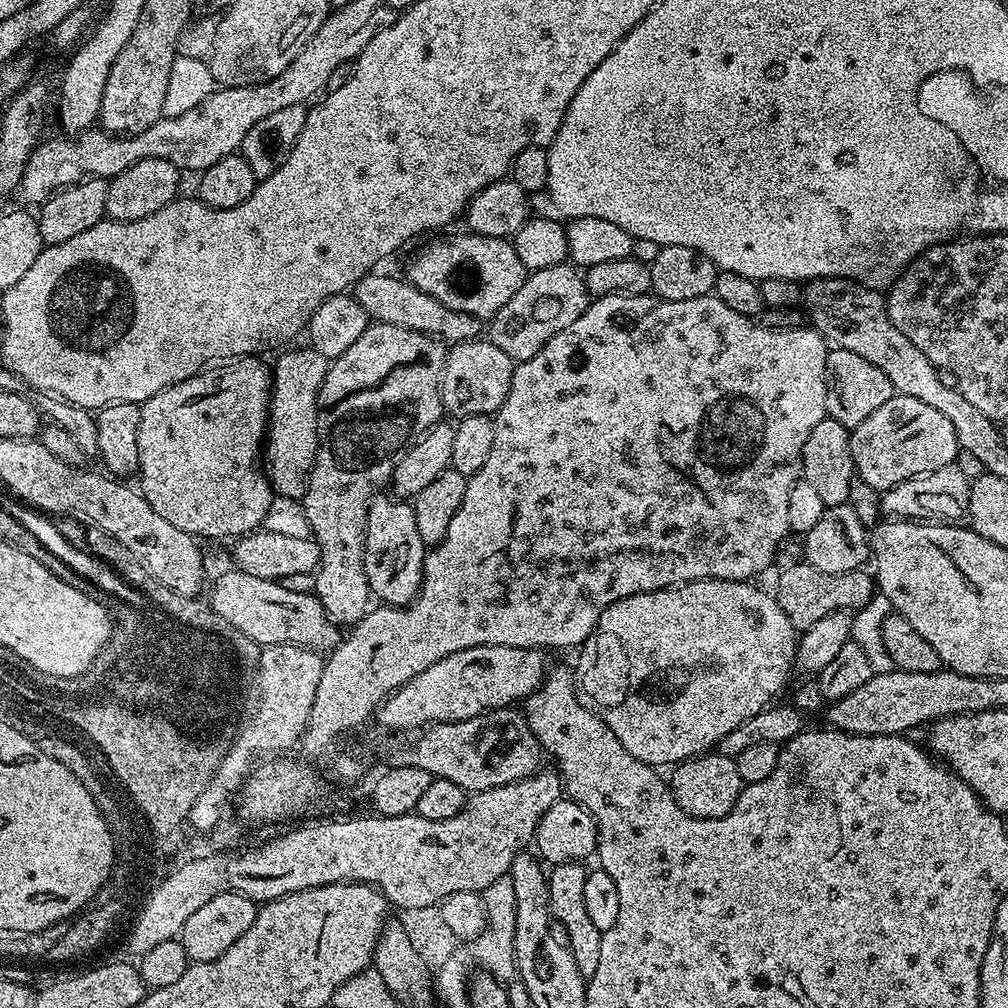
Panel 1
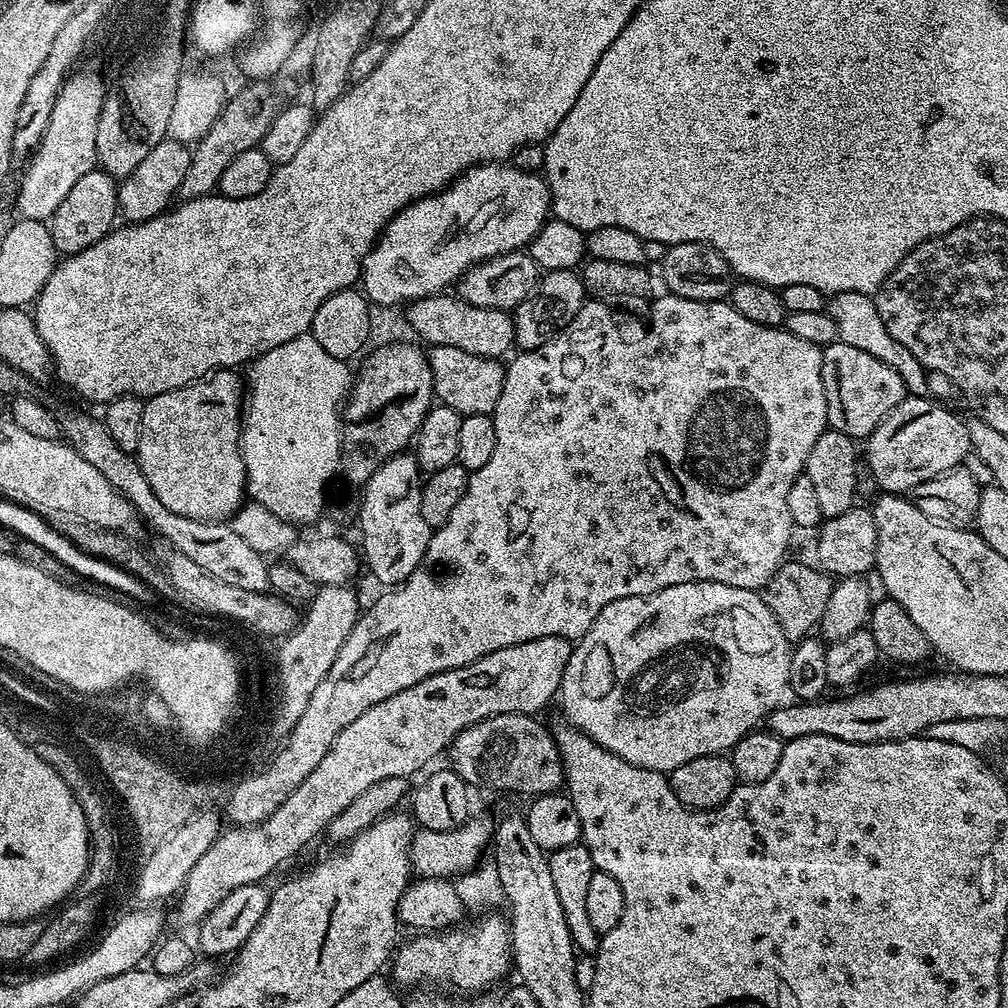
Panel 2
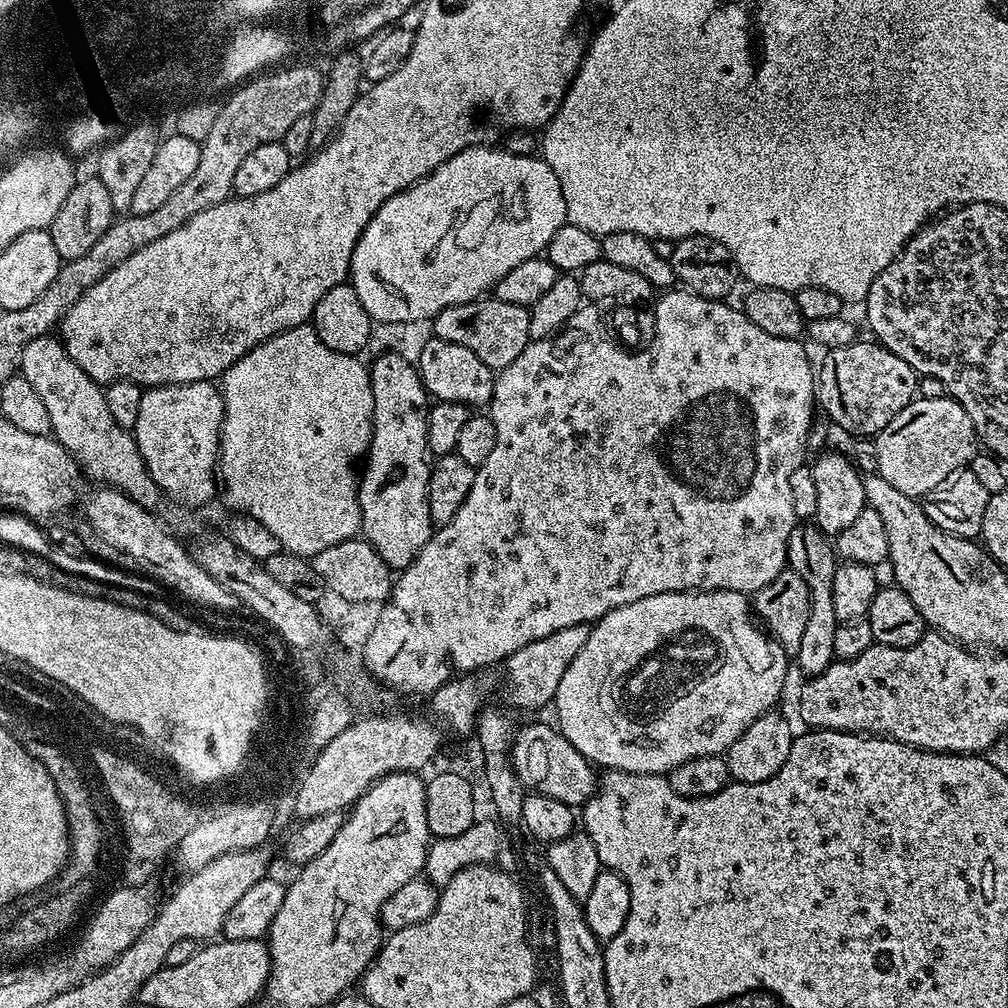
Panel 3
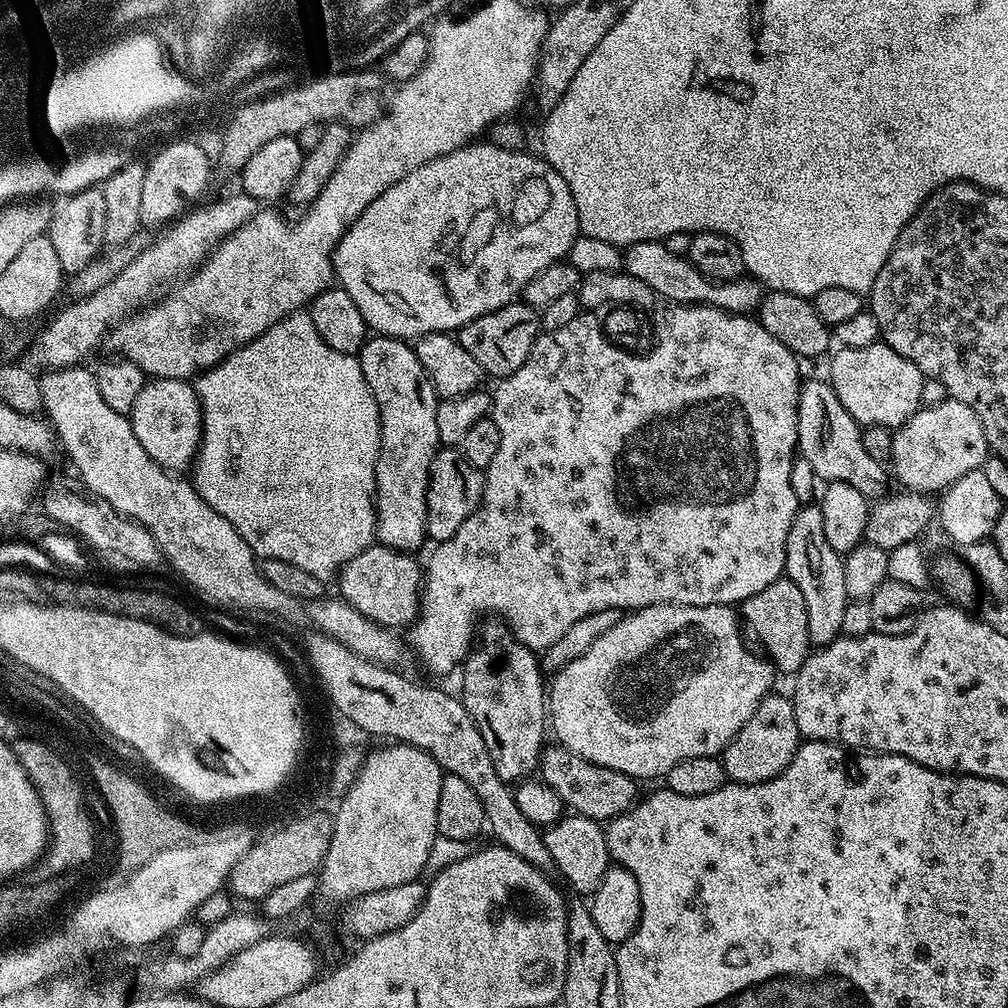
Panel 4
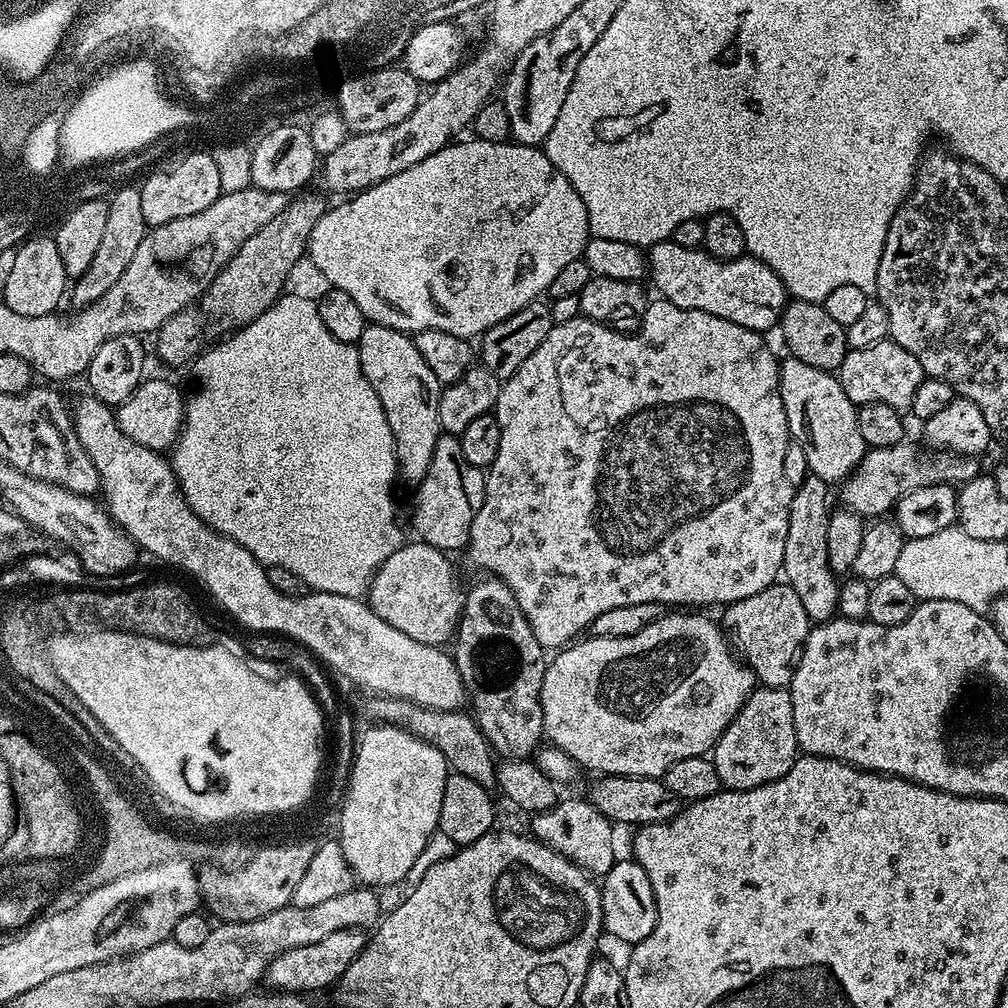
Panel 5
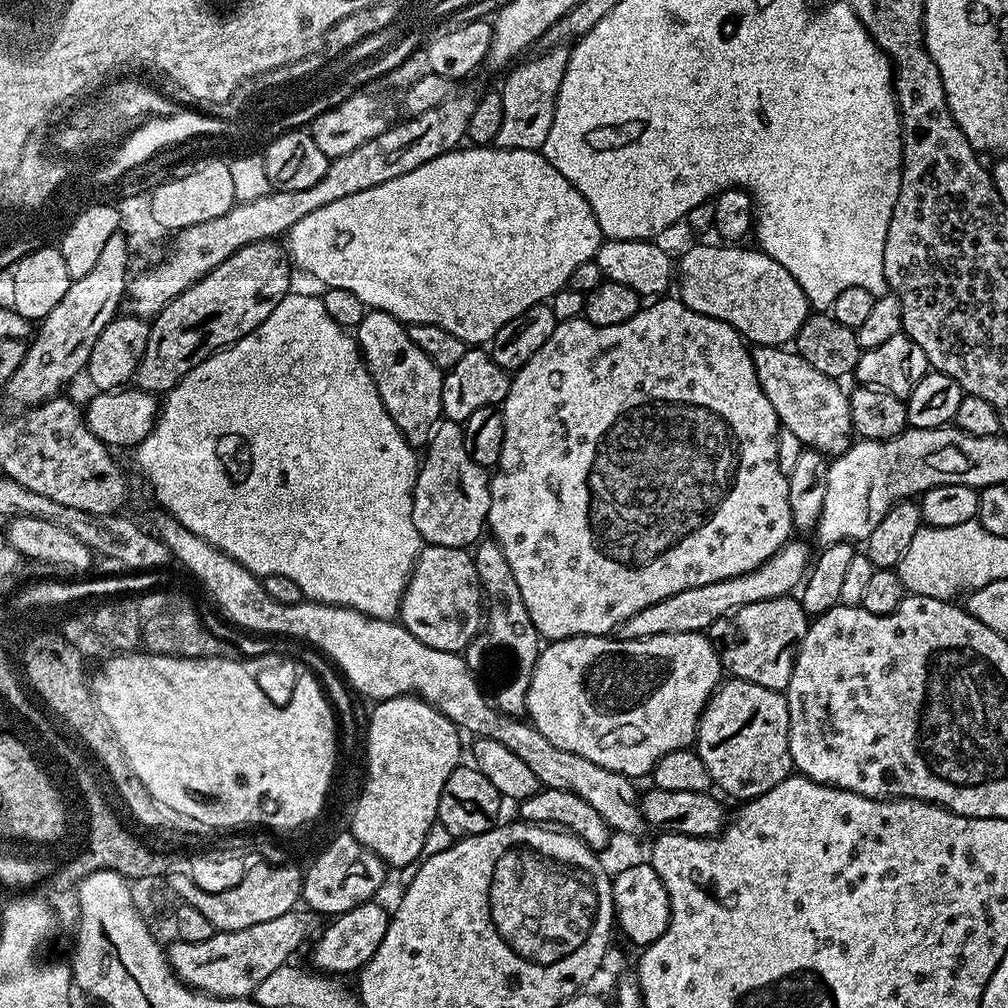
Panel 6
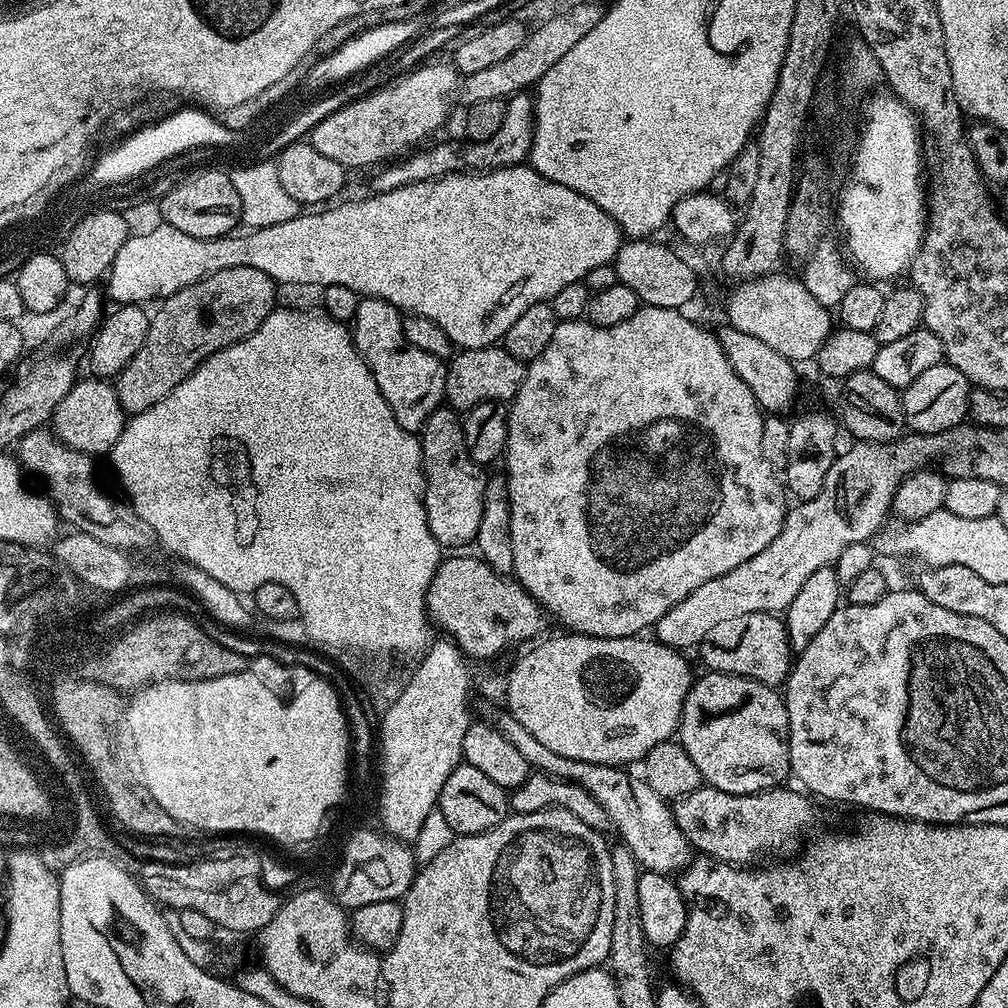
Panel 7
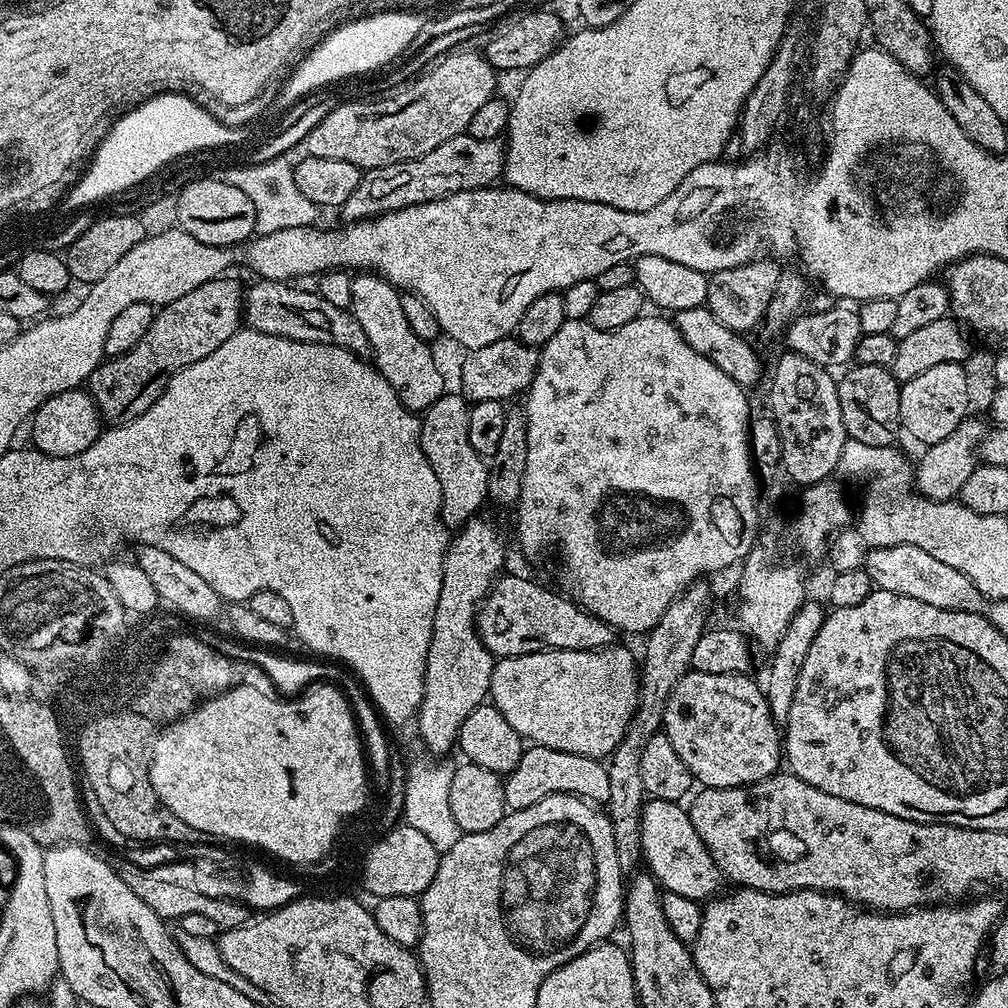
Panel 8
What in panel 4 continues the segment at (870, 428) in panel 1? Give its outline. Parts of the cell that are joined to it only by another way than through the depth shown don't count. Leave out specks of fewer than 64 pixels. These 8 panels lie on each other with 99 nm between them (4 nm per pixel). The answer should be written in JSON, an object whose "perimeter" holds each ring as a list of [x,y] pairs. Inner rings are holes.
{"perimeter":[[[949,398],[943,400],[938,406],[921,407],[919,412],[915,412],[908,421],[892,432],[890,472],[895,483],[896,480],[900,483],[897,485],[901,489],[925,494],[940,494],[958,478],[962,478],[962,474],[977,471],[989,455],[986,434],[982,430],[982,422],[978,422],[978,414],[974,414],[970,406]]]}

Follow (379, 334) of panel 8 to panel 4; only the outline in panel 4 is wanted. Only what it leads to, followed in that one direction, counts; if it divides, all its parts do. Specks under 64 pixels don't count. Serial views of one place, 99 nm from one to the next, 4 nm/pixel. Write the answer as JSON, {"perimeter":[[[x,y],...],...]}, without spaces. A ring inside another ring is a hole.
{"perimeter":[[[373,335],[365,340],[358,353],[358,359],[362,366],[362,374],[366,374],[366,382],[370,386],[370,390],[374,394],[374,402],[378,402],[378,410],[380,411],[380,453],[378,454],[378,462],[376,463],[376,540],[386,545],[388,548],[396,548],[399,552],[415,553],[416,548],[420,548],[426,544],[428,527],[426,526],[426,498],[428,497],[428,475],[430,474],[430,466],[434,454],[441,447],[438,438],[438,406],[441,397],[436,395],[434,386],[430,382],[430,378],[426,374],[426,370],[422,370],[422,362],[418,362],[418,354],[415,347],[409,341],[397,340],[394,336]]]}

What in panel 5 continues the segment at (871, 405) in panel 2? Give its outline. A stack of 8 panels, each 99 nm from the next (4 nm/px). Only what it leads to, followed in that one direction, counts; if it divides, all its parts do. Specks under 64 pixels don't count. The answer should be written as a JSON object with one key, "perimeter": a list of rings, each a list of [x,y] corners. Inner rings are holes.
{"perimeter":[[[890,338],[865,348],[849,348],[842,366],[838,369],[838,379],[846,398],[857,406],[884,403],[896,412],[907,413],[914,402],[918,386],[925,380],[925,374],[918,358],[910,350],[902,350]]]}

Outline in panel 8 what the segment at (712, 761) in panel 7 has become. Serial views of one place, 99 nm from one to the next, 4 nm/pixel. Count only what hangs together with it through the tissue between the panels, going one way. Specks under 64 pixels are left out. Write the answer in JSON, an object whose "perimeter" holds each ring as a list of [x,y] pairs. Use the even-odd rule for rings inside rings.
{"perimeter":[[[690,670],[674,686],[668,699],[663,735],[670,738],[670,746],[686,762],[693,781],[705,788],[737,788],[743,784],[753,784],[774,776],[782,768],[782,728],[770,712],[764,689],[752,681],[748,674],[706,674]]]}

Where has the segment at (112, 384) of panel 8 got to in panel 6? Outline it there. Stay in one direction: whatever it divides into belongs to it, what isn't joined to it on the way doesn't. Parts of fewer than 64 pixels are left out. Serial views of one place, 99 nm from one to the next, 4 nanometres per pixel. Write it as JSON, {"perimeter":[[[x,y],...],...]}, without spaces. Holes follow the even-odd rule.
{"perimeter":[[[275,239],[259,240],[230,254],[226,262],[214,266],[194,286],[178,294],[151,321],[144,357],[134,377],[135,387],[141,392],[167,394],[207,356],[229,348],[262,326],[270,318],[270,310],[293,287],[292,272],[285,245]]]}

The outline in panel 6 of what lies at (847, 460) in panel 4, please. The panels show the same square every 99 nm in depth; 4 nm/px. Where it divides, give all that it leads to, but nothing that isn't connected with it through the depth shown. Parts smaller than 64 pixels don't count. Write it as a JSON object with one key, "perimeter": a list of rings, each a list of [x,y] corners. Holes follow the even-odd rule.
{"perimeter":[[[760,346],[752,353],[758,382],[770,398],[783,428],[800,439],[804,448],[815,448],[829,458],[844,453],[854,442],[849,393],[840,389],[840,380],[832,380],[822,370],[814,370],[795,350],[784,346]]]}

